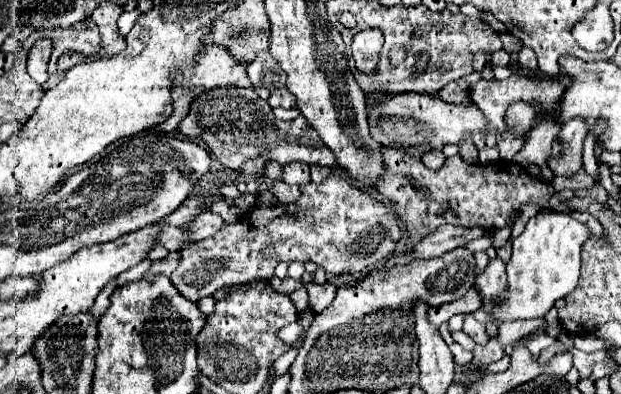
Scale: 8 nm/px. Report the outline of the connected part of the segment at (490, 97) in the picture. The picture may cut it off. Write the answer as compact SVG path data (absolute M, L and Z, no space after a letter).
M511 75L509 79L505 81L479 81L473 89L471 89L471 99L473 103L483 111L483 115L489 119L493 131L501 131L503 129L503 115L509 107L509 103L513 101L525 101L525 103L533 103L539 111L553 111L561 99L561 93L565 91L565 85L567 81L565 79L559 79L555 83L551 81L535 81L535 79L529 79L529 77L515 77Z

